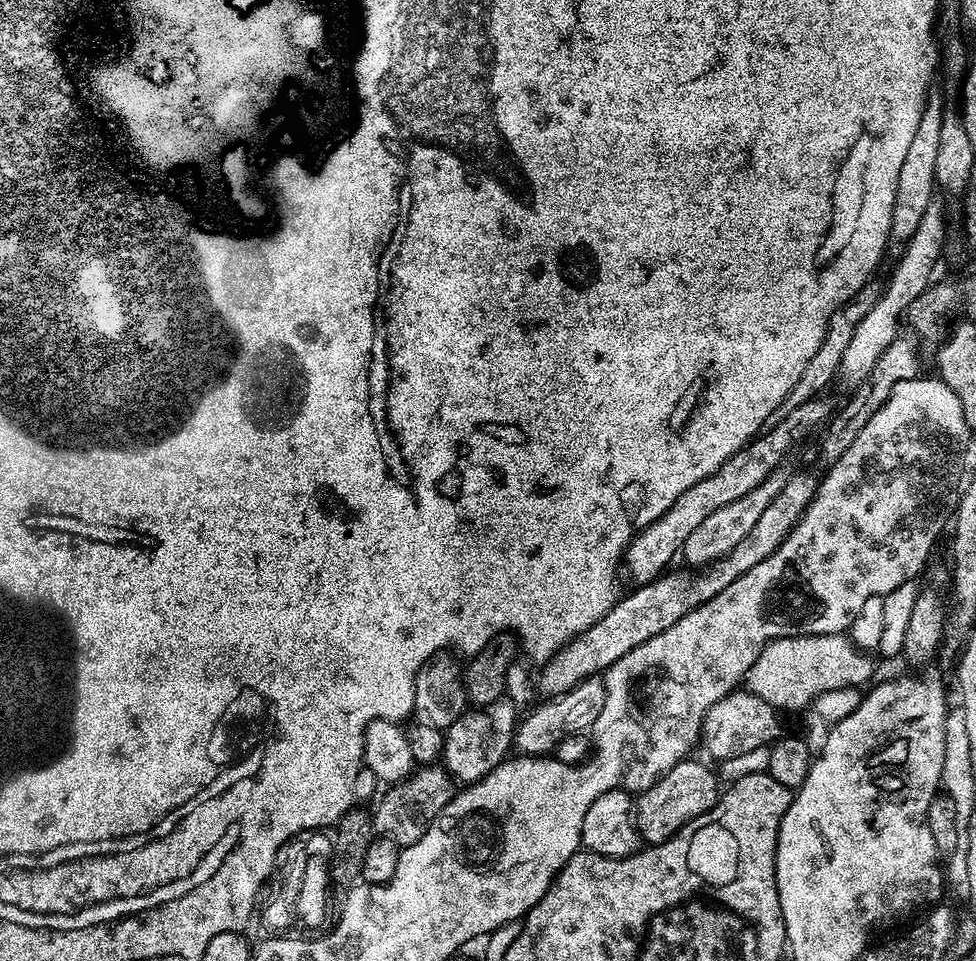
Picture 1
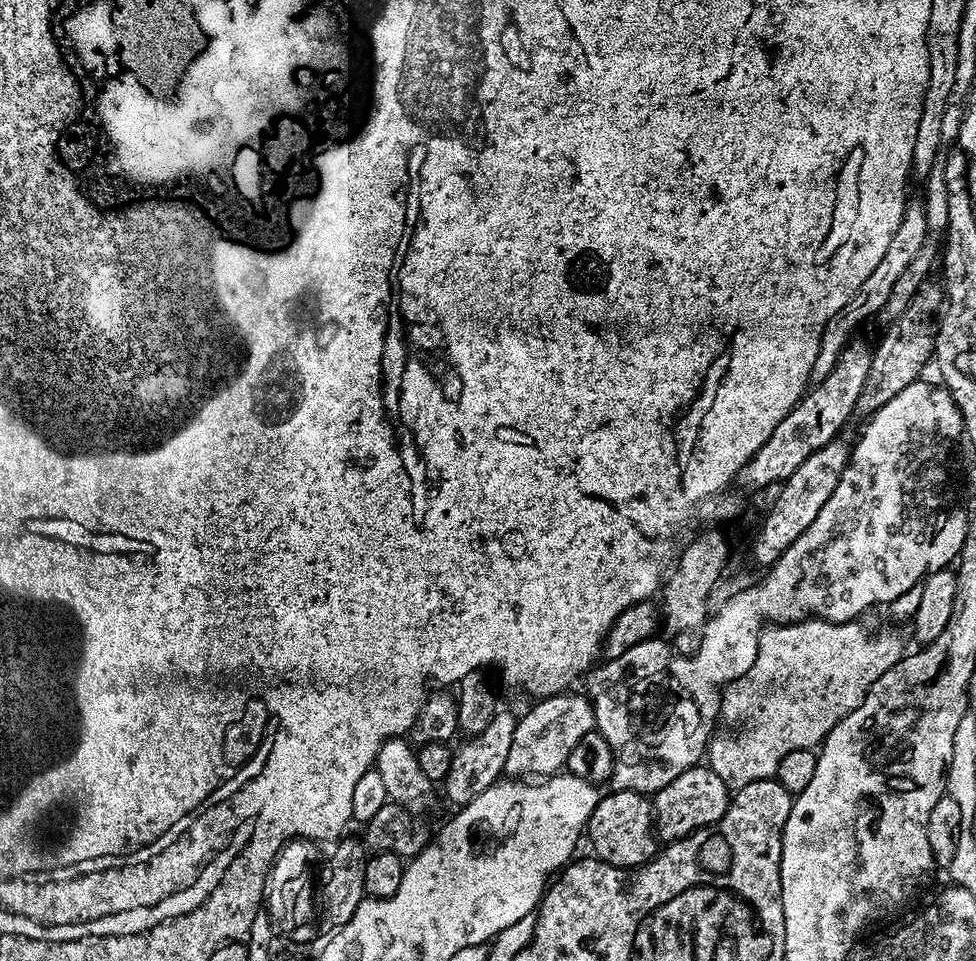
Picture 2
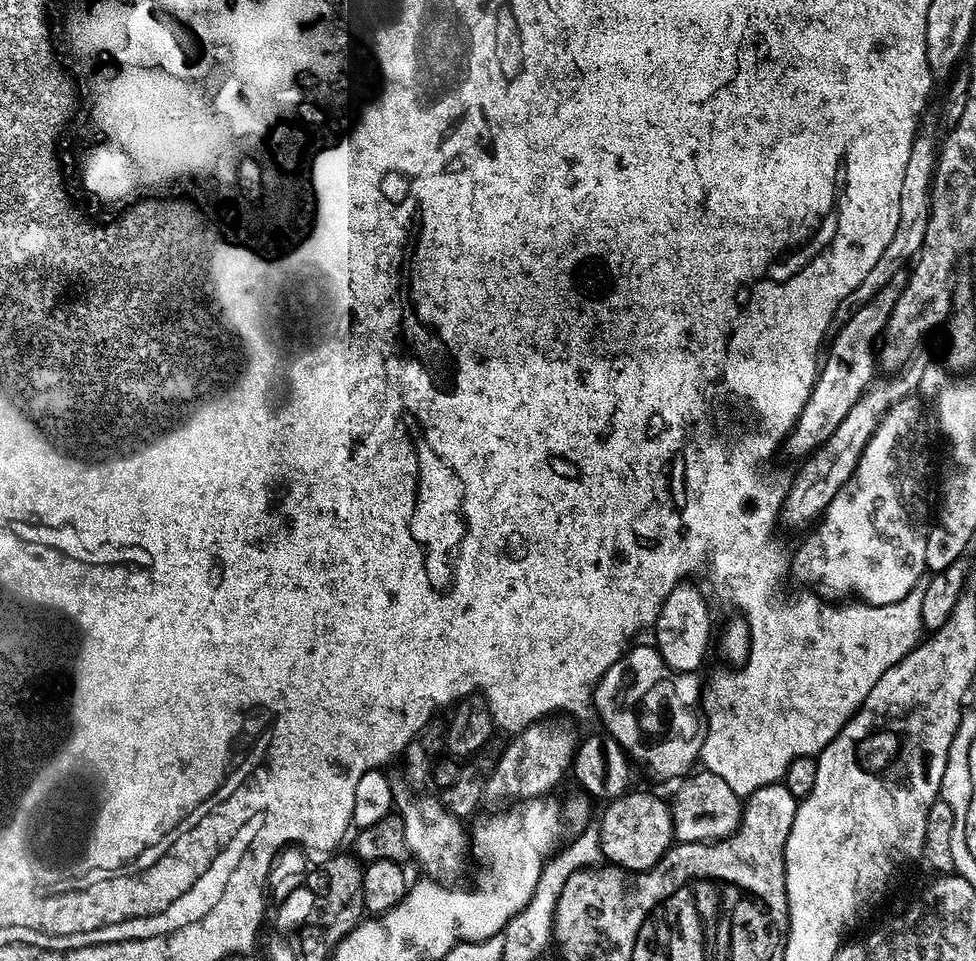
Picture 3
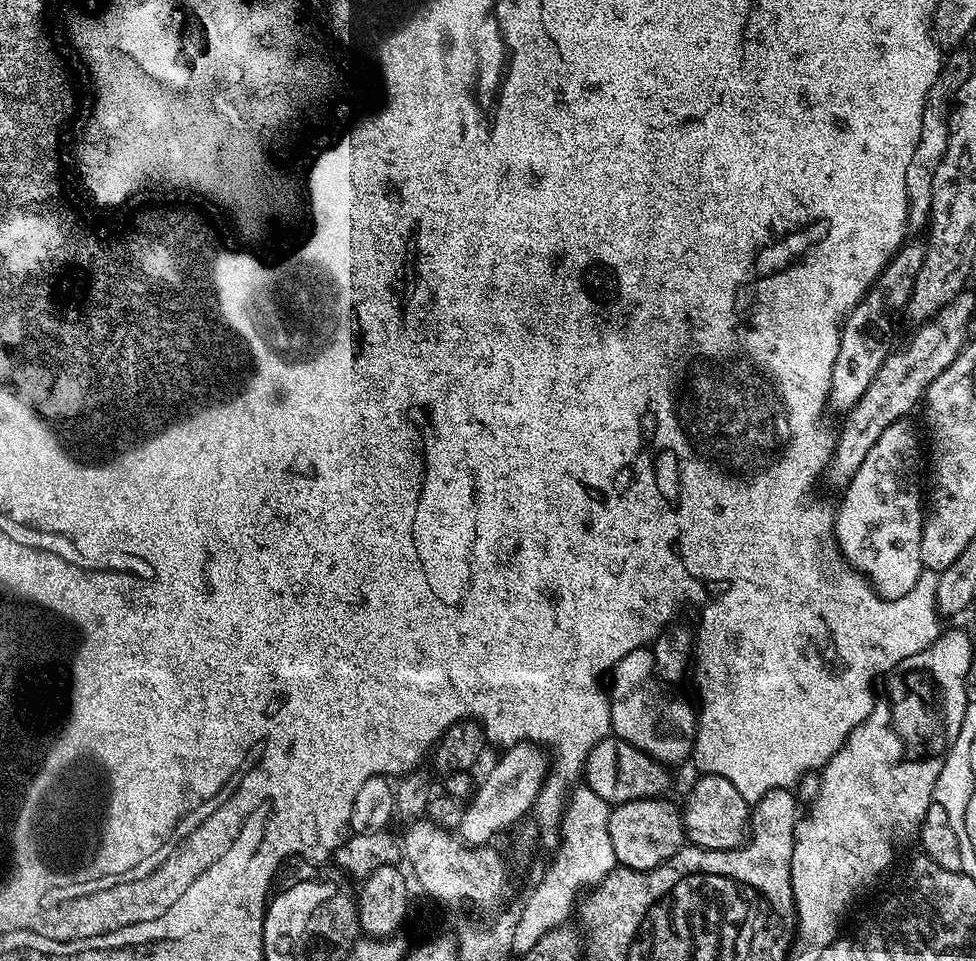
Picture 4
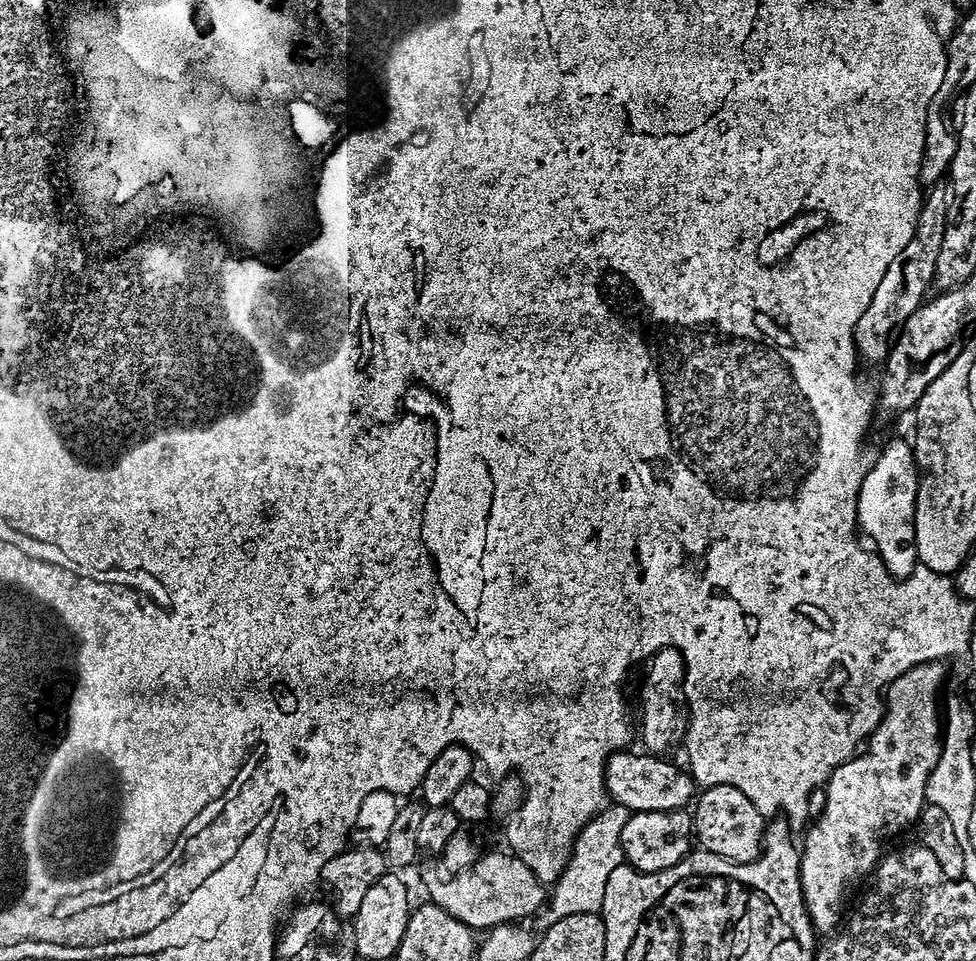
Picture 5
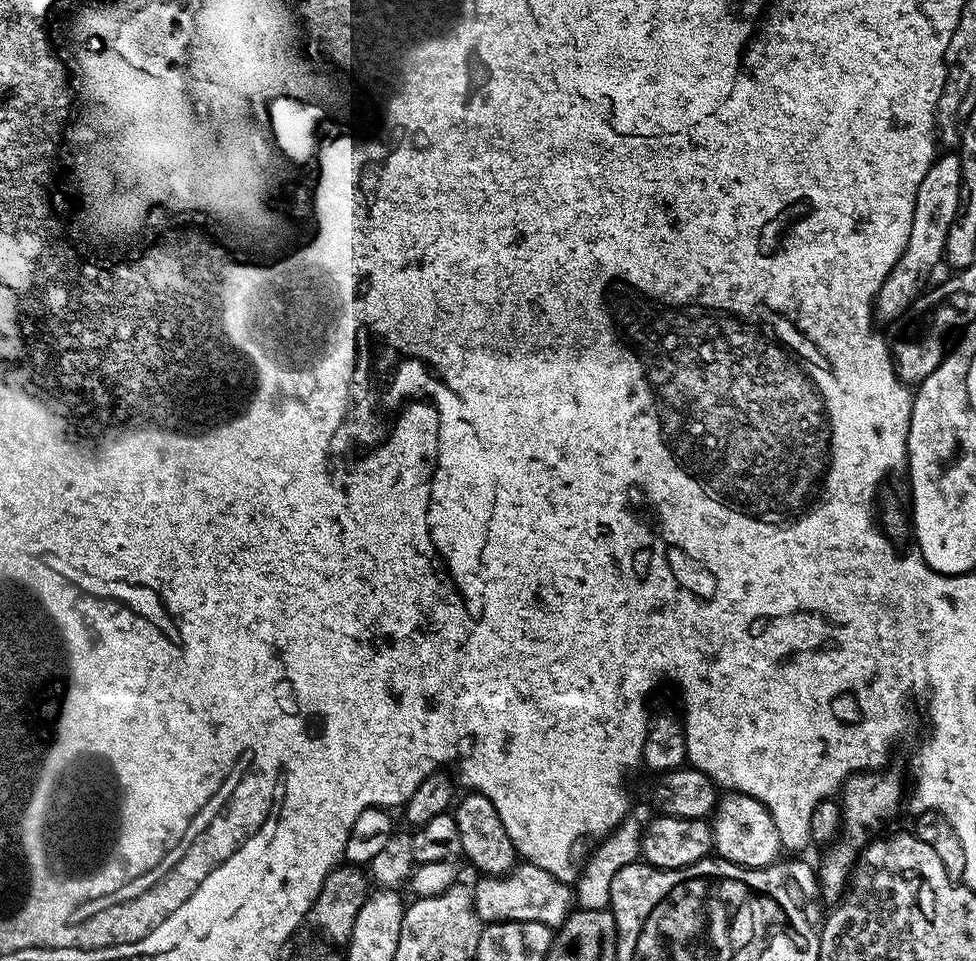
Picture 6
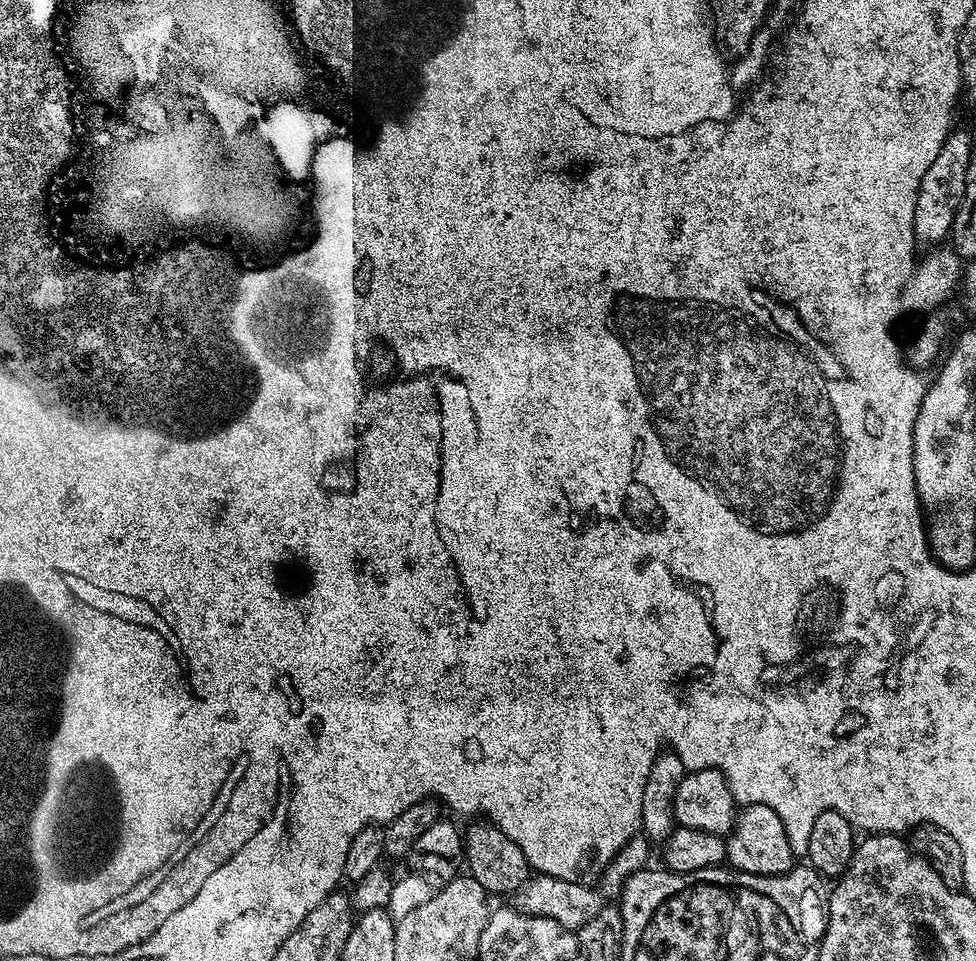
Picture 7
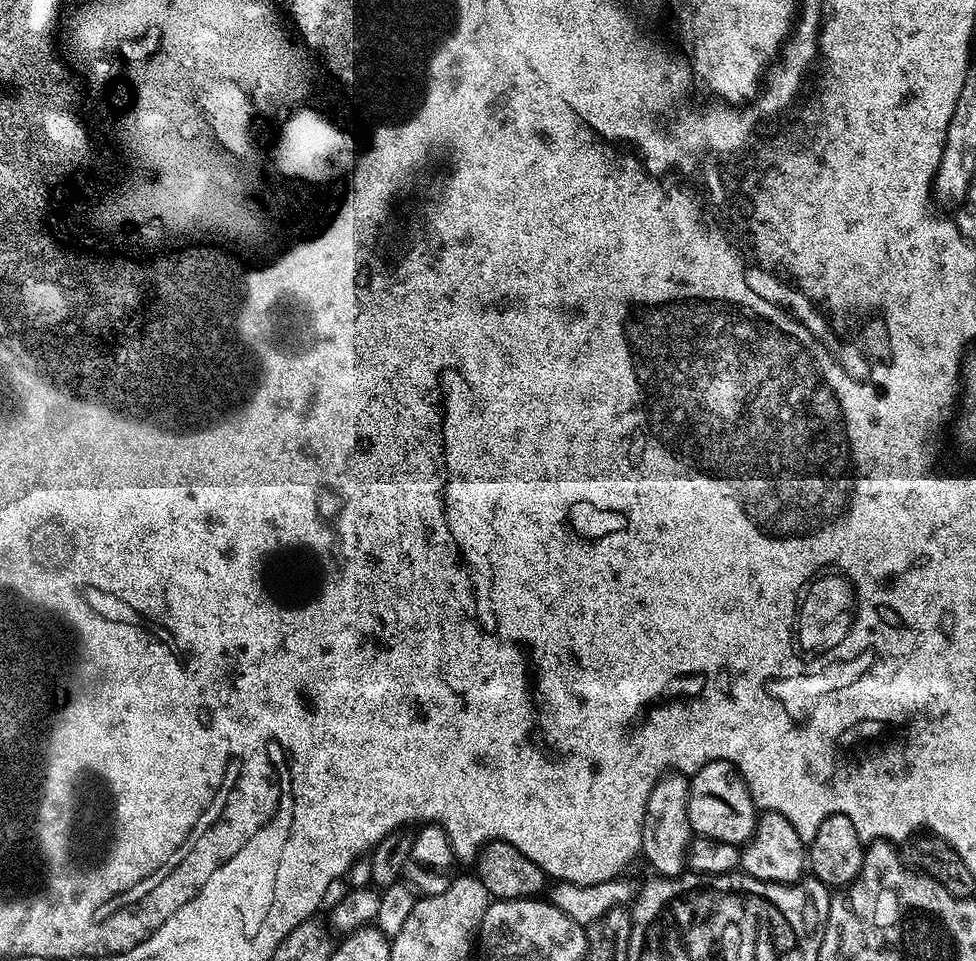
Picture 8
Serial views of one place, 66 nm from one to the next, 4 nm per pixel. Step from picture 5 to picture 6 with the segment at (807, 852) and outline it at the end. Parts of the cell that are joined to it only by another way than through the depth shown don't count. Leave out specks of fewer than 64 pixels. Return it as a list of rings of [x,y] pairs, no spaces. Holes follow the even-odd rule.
[[[865,770],[856,773],[855,776],[850,777],[844,783],[842,795],[838,800],[842,809],[842,833],[844,832],[844,837],[825,854],[824,861],[818,864],[820,894],[825,901],[828,899],[832,900],[831,902],[836,902],[844,895],[850,884],[850,877],[854,871],[856,857],[864,845],[869,843],[870,835],[868,836],[868,831],[870,831],[871,828],[878,827],[879,824],[886,823],[900,808],[900,780],[894,773],[888,771],[889,770]]]

